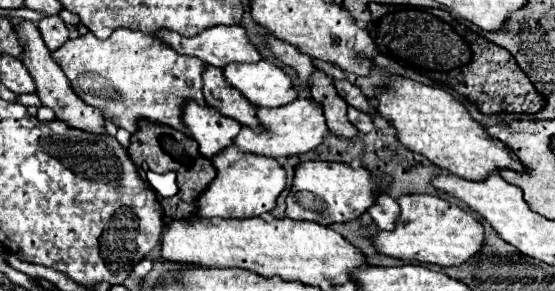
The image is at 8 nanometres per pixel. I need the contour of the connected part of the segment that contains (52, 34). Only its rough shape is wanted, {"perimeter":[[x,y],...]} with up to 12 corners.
{"perimeter":[[58,16],[38,20],[48,50],[68,40],[68,28]]}

